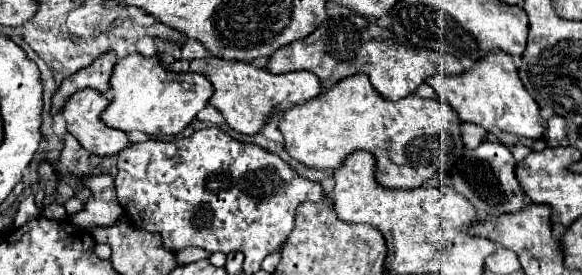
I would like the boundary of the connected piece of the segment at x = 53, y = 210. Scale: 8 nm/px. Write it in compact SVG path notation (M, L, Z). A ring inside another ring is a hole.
M51 203L45 207L43 216L48 219L55 219L55 221L63 221L65 219L65 207L59 203Z

